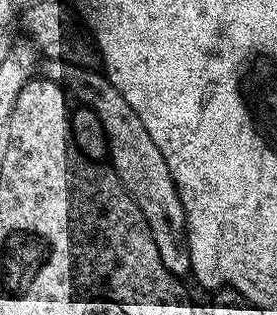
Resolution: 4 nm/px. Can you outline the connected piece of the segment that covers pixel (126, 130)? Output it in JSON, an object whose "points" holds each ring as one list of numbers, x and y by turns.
{"points":[[47,59,42,64,42,78,52,79,57,84,65,85,72,96,80,100,103,122,103,132,107,138,110,166,116,177,123,182,123,187,133,197,137,209,145,217,151,230,153,245,157,245,157,253,161,253,161,261,169,273,180,277,191,275,191,254,187,244,187,218,181,205,179,190,175,188,173,177,169,173,169,165,165,157,161,157,161,149,153,145,153,137,149,137,149,129,141,125,141,117,133,113,133,105,121,97,121,93,113,86,102,70,90,67,76,67,61,59]]}

